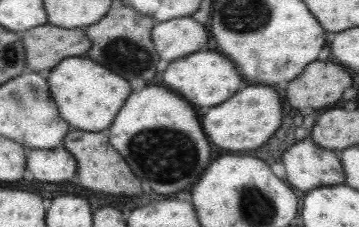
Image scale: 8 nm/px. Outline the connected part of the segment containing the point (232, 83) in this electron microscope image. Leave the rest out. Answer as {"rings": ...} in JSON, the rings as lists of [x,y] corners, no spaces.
{"rings":[[[216,49],[213,51],[197,51],[187,57],[179,57],[171,61],[169,67],[163,71],[163,77],[161,77],[163,83],[175,93],[183,95],[183,99],[187,99],[193,105],[201,105],[201,107],[219,105],[239,89],[241,75],[237,73],[238,70],[230,59],[223,57],[223,54]]]}

